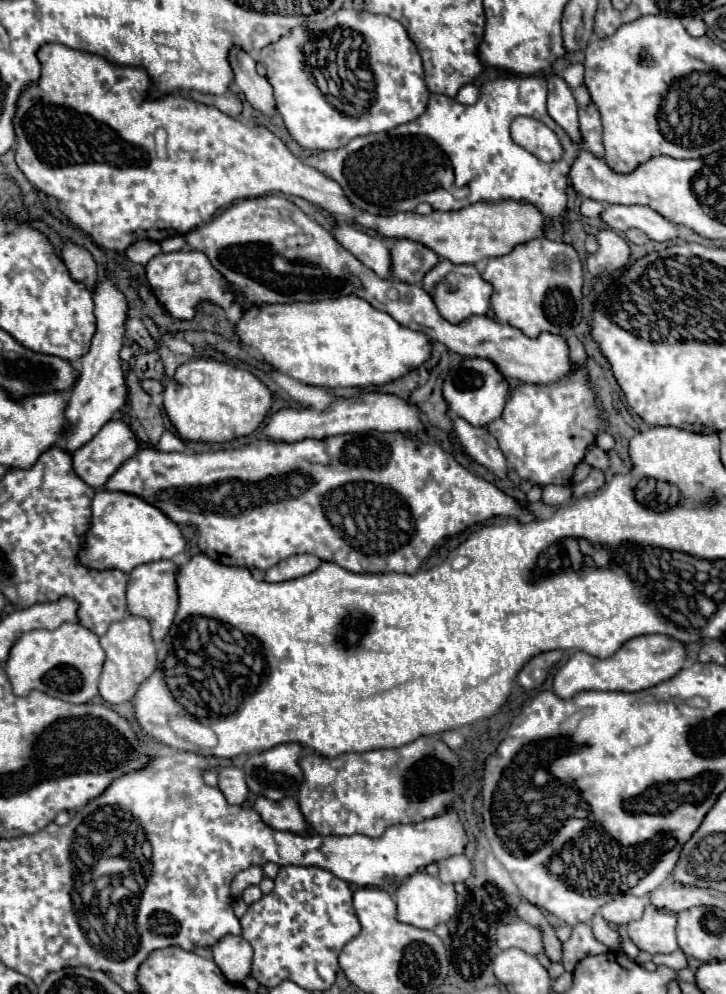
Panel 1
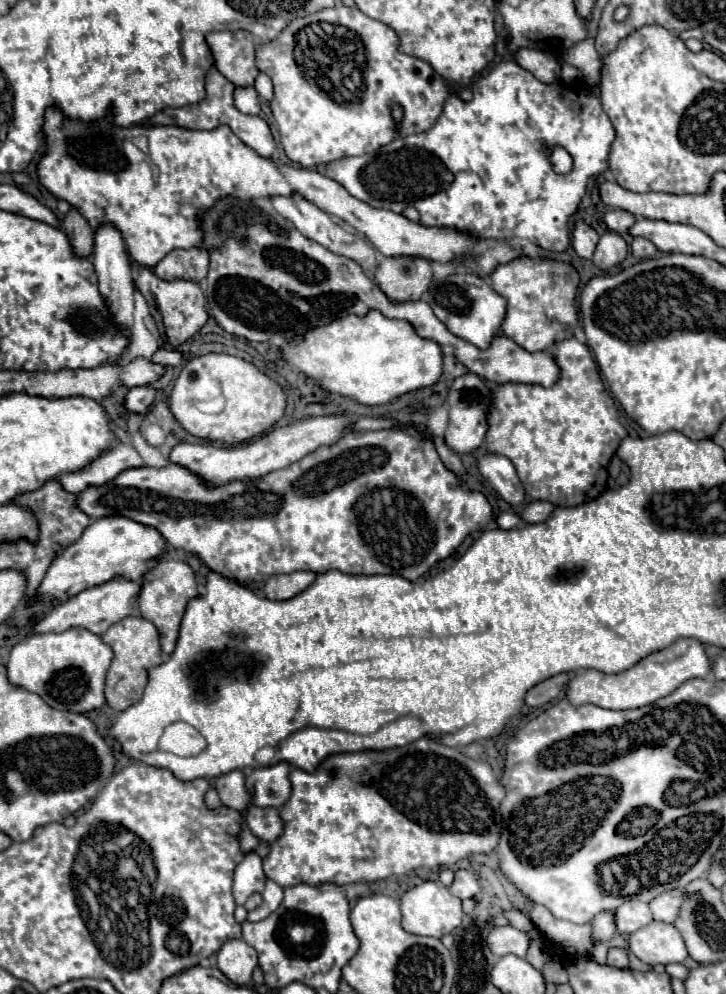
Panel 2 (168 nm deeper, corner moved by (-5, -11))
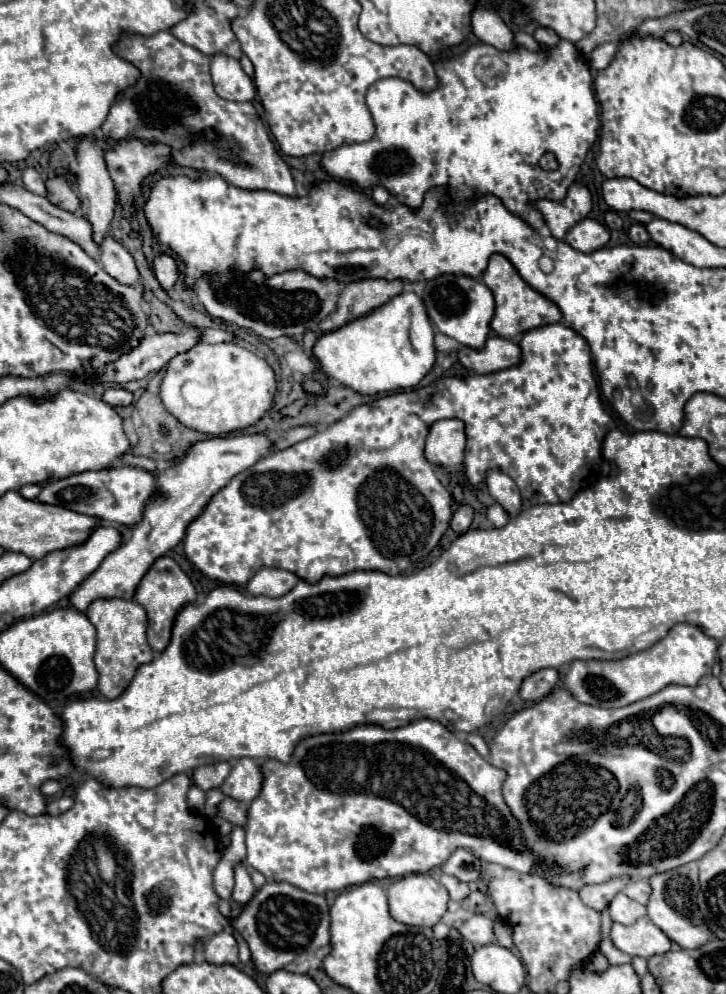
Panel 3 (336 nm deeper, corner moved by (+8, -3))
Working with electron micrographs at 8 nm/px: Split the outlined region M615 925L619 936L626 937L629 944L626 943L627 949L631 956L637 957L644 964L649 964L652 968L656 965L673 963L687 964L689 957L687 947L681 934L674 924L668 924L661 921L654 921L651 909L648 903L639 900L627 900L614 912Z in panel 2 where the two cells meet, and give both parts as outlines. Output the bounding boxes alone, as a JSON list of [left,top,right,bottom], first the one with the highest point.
[[614,900,654,937],[626,921,689,968]]

